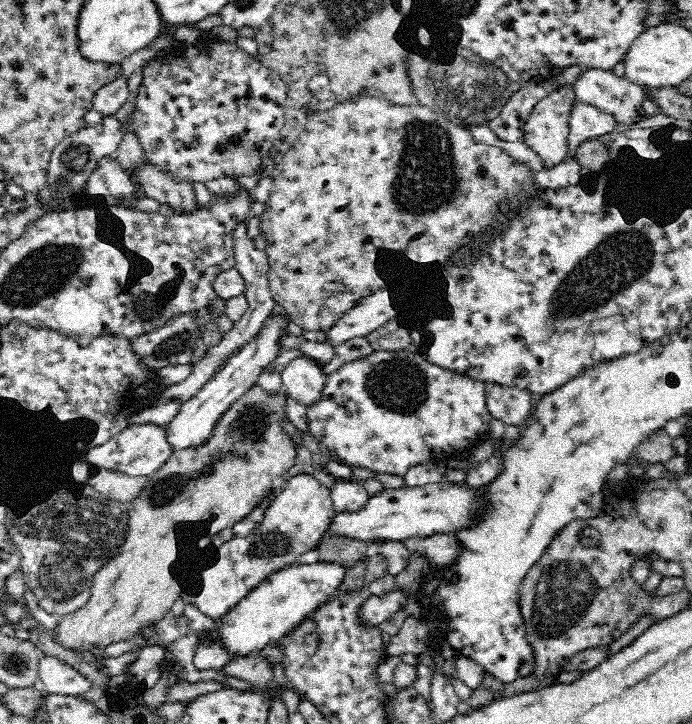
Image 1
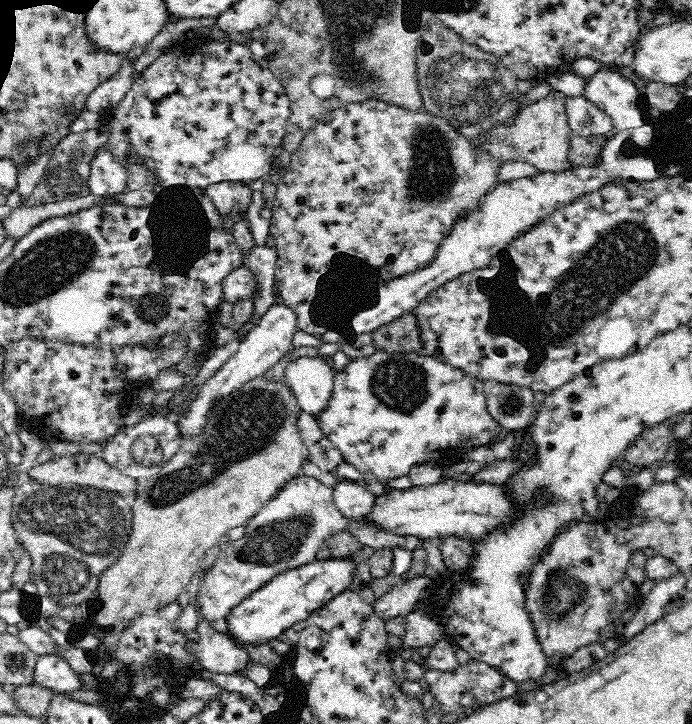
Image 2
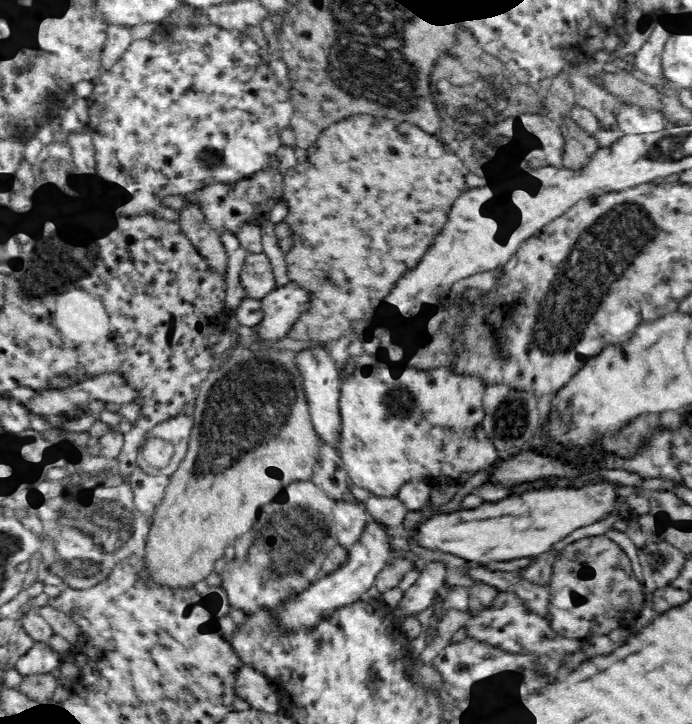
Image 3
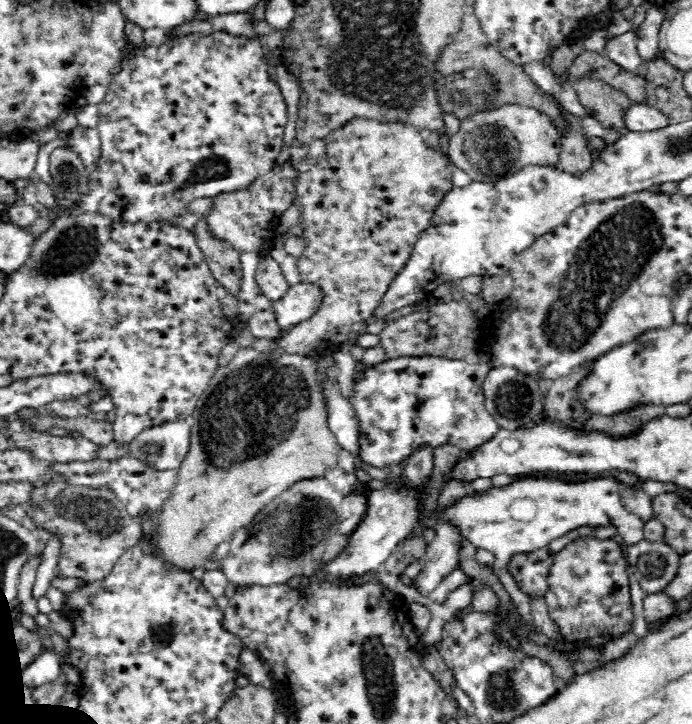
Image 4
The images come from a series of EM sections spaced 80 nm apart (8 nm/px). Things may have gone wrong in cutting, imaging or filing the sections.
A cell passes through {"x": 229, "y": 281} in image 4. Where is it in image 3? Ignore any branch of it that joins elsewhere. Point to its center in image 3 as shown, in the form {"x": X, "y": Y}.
{"x": 191, "y": 218}

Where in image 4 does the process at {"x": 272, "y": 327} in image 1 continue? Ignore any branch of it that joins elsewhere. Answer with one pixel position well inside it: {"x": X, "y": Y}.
{"x": 302, "y": 301}

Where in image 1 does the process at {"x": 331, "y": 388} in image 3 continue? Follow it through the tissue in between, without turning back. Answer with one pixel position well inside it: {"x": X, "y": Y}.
{"x": 305, "y": 381}

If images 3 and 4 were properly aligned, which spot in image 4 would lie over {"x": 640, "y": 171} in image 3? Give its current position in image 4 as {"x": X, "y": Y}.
{"x": 643, "y": 173}

